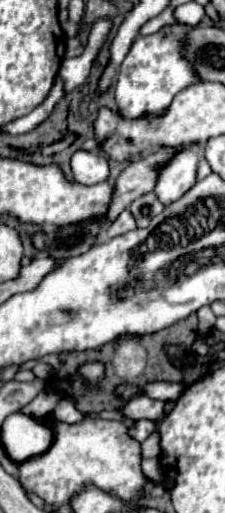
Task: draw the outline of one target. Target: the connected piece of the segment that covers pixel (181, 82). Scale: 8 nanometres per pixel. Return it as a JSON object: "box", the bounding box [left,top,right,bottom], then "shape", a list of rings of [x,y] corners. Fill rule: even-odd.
{"box":[116,23,200,119],"shape":[[[172,23],[162,27],[154,35],[142,35],[134,41],[134,47],[122,61],[116,81],[116,111],[124,119],[140,119],[144,115],[164,115],[176,93],[200,81],[190,61],[182,55],[186,35],[192,31],[190,25]]]}

